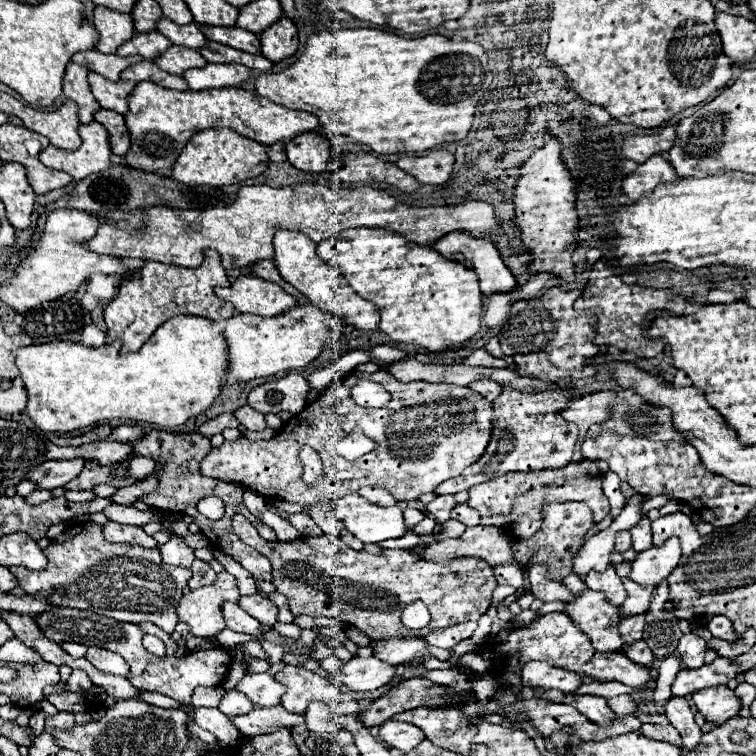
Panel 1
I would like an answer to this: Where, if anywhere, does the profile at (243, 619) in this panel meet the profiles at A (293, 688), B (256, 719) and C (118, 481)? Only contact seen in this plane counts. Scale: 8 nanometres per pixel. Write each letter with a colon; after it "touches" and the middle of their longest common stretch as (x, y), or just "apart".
A: apart
B: apart
C: apart

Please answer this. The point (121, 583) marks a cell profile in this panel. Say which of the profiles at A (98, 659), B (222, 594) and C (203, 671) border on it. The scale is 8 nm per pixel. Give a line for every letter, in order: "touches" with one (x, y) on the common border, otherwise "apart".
A: apart
B: touches (176, 607)
C: touches (96, 613)

